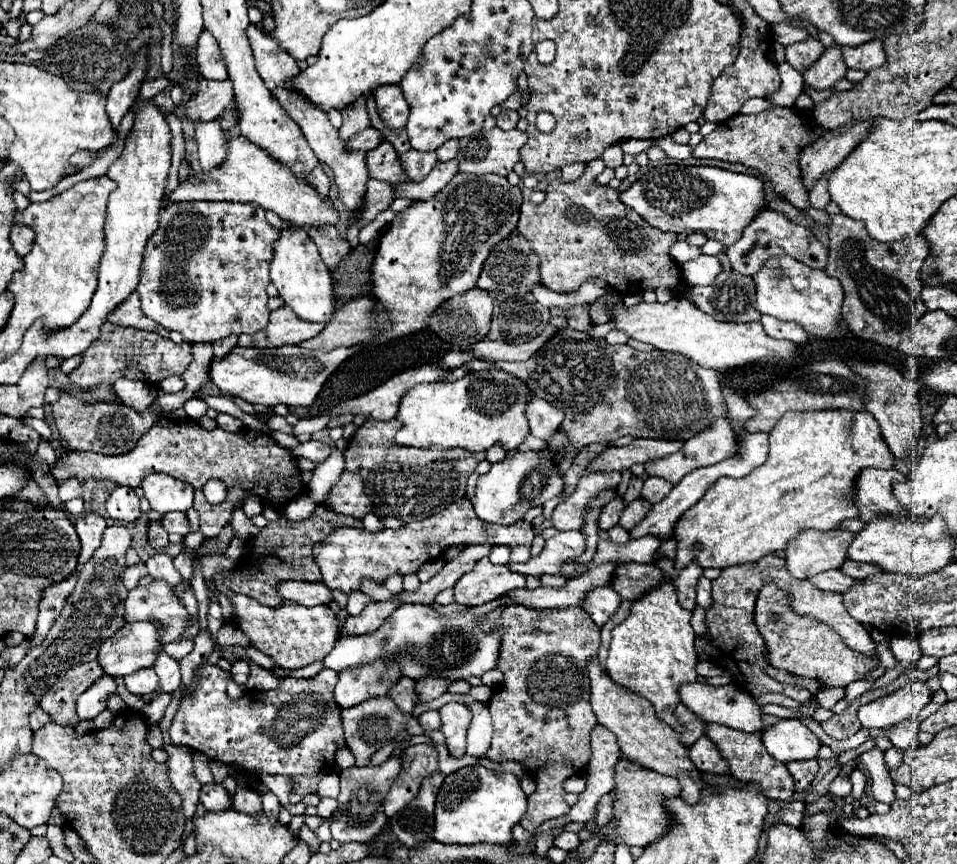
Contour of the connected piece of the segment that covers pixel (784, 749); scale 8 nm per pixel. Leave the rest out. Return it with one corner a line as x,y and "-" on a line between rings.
779,720
771,726
767,726
763,732
763,744
769,750
769,754
781,762
793,762
793,760
809,760
817,758
819,752
819,738
803,726
799,720

